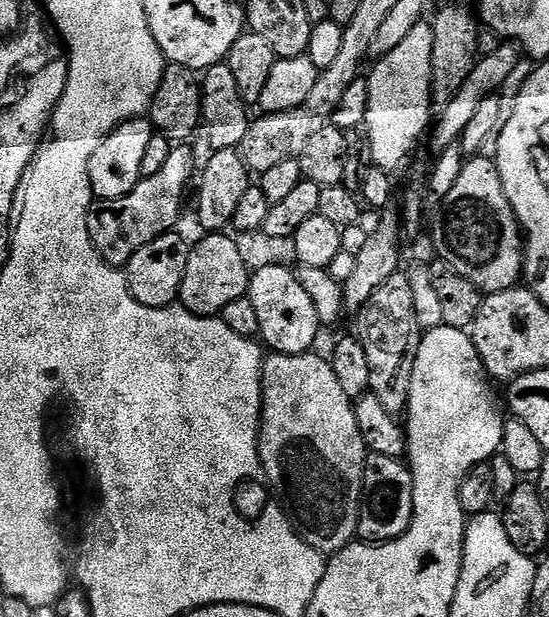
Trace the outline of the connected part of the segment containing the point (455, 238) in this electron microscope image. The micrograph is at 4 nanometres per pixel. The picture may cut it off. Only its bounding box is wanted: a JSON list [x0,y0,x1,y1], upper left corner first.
[434,156,524,295]

